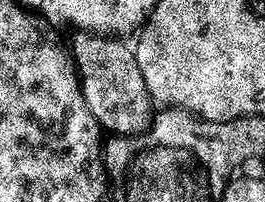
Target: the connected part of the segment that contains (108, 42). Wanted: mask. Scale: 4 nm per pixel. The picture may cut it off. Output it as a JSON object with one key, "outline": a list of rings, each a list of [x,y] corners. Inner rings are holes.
{"outline":[[[79,34],[69,51],[79,73],[79,85],[85,102],[104,133],[116,136],[139,136],[151,127],[153,101],[143,87],[141,66],[137,66],[132,45],[119,38]]]}

